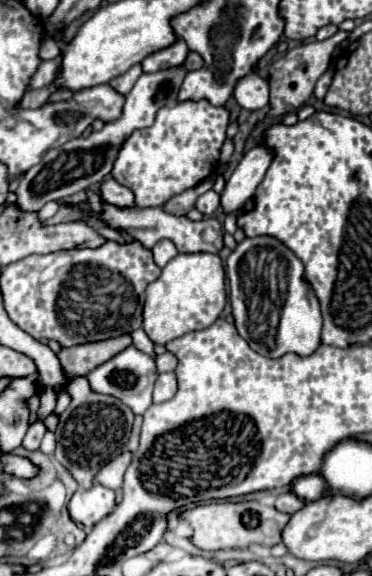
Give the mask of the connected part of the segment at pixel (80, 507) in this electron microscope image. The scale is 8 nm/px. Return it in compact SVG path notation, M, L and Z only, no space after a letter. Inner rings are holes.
M95 483L91 489L75 493L69 503L71 517L85 525L85 529L91 529L95 523L99 523L103 517L107 517L115 509L115 491Z

